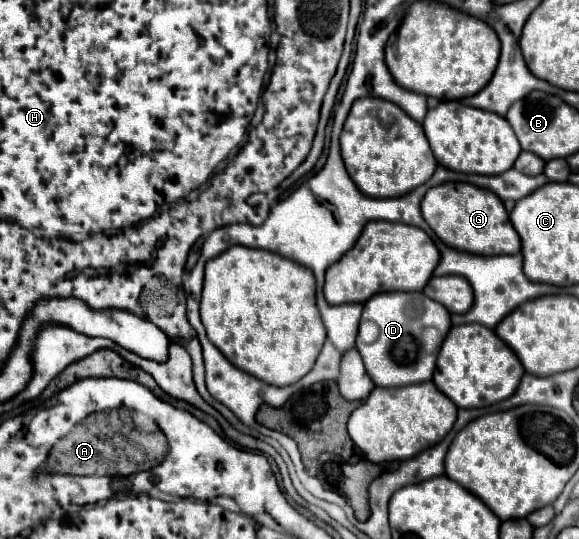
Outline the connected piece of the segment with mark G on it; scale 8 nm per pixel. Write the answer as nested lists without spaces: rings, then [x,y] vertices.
[[[470,183],[436,185],[422,199],[422,215],[434,233],[452,249],[462,249],[476,255],[520,253],[520,237],[516,235],[502,201],[488,189]]]

